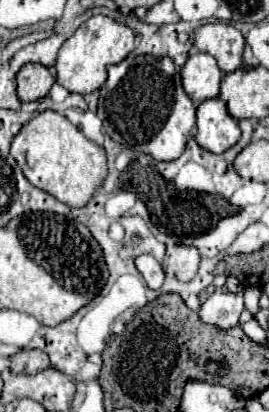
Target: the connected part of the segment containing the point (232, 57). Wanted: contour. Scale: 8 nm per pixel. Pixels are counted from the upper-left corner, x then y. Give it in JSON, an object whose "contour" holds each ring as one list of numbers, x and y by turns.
{"contour":[[224,22,202,24,194,32,194,46,200,52,214,56,220,70,226,74,242,66,244,44,244,36,232,24]]}

